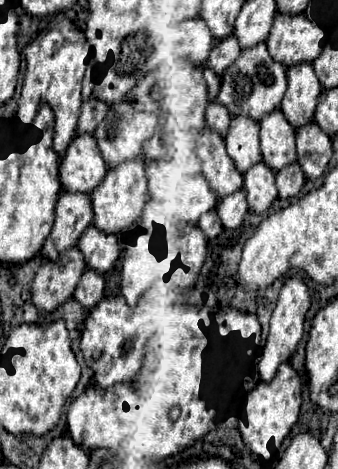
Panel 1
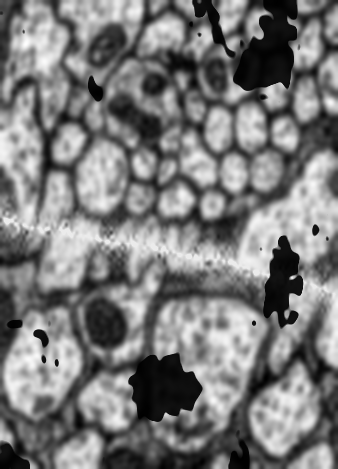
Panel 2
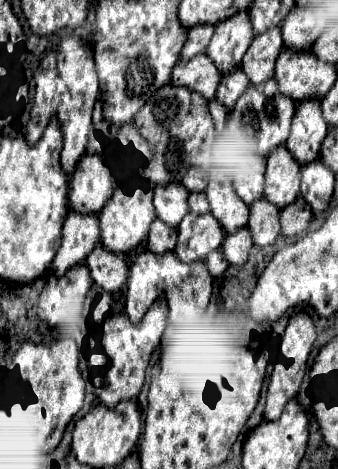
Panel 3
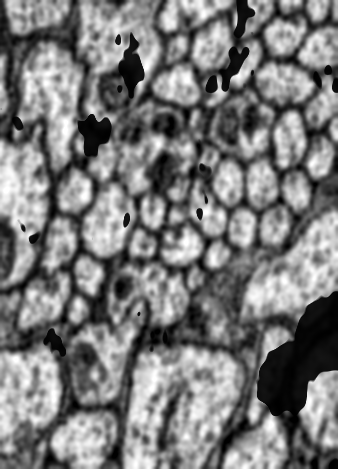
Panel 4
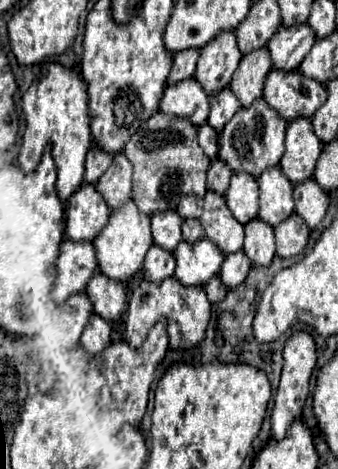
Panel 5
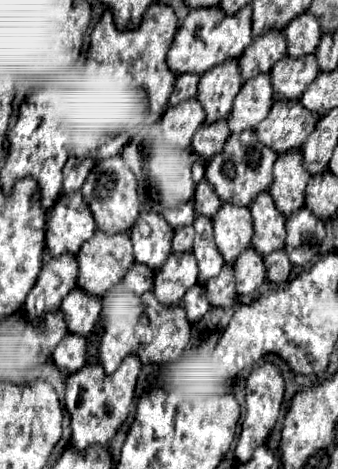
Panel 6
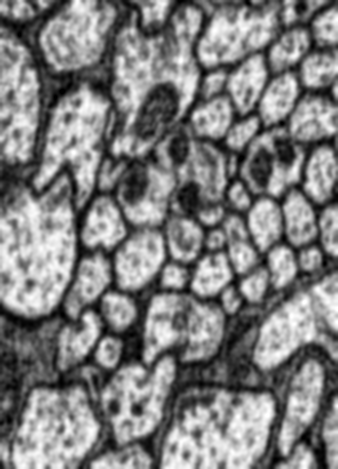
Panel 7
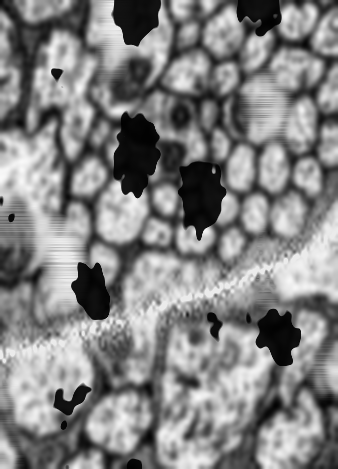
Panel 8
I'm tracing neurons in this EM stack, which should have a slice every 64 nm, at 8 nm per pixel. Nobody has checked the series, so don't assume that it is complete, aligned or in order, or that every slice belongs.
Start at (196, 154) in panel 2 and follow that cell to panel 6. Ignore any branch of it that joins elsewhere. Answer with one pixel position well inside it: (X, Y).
(210, 263)

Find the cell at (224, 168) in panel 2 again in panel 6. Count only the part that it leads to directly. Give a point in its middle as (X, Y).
(250, 267)

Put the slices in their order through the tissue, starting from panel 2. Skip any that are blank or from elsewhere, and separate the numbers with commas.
2, 8, 4, 5, 3, 1, 7, 6

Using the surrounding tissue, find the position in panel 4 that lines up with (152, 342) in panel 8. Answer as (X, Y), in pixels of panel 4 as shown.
(122, 360)

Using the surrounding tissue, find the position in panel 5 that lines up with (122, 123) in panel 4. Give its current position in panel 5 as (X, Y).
(133, 140)

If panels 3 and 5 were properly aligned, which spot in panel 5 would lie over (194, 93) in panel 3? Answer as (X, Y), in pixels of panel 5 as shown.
(184, 120)

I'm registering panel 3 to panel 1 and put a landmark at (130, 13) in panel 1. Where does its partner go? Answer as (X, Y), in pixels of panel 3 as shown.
(137, 35)

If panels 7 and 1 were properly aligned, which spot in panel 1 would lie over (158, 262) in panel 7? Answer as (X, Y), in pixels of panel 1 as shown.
(138, 205)

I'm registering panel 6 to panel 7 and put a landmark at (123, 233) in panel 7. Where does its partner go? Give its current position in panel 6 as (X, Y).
(91, 230)

